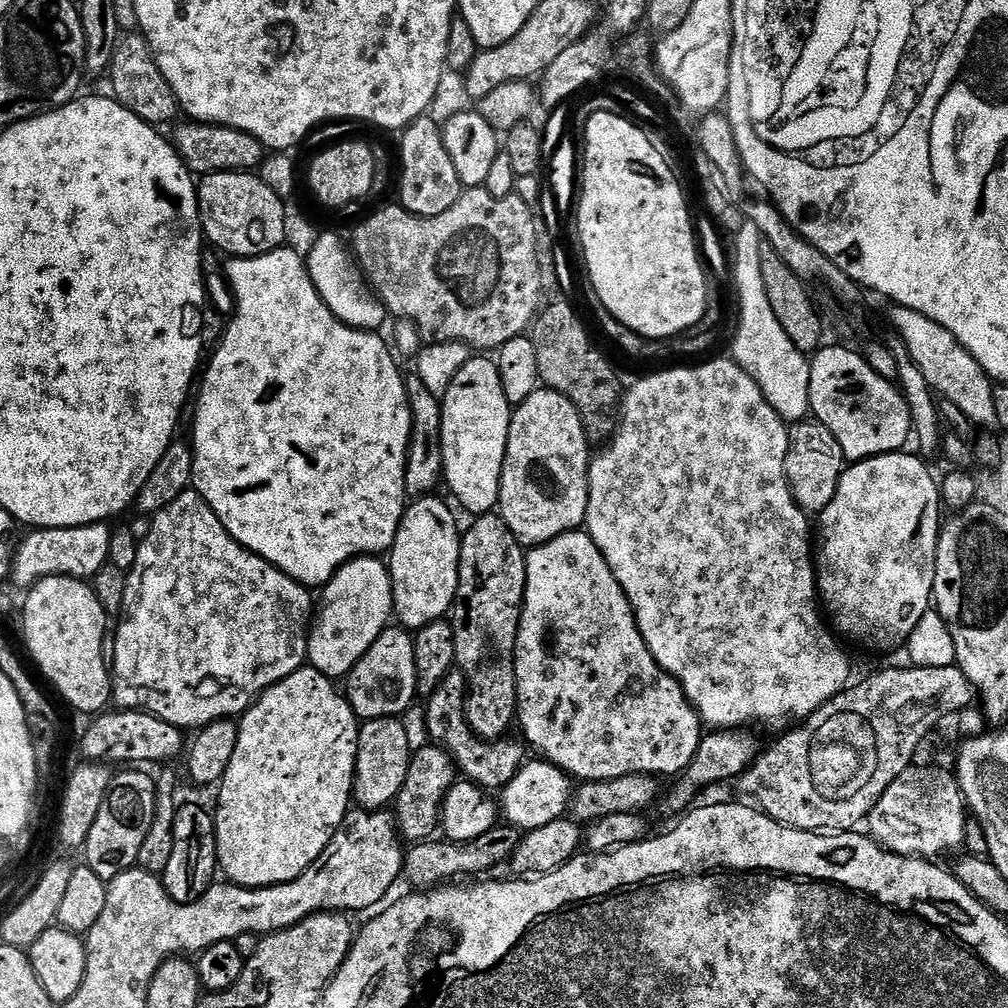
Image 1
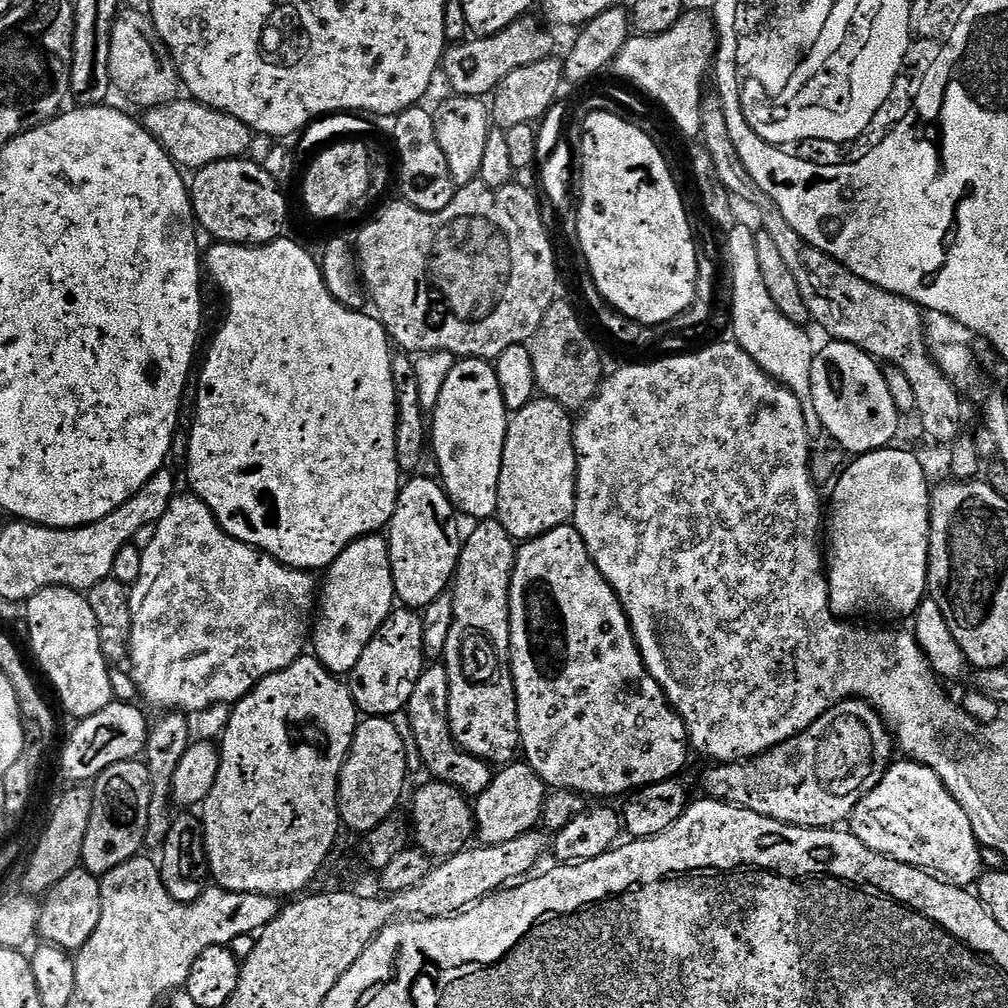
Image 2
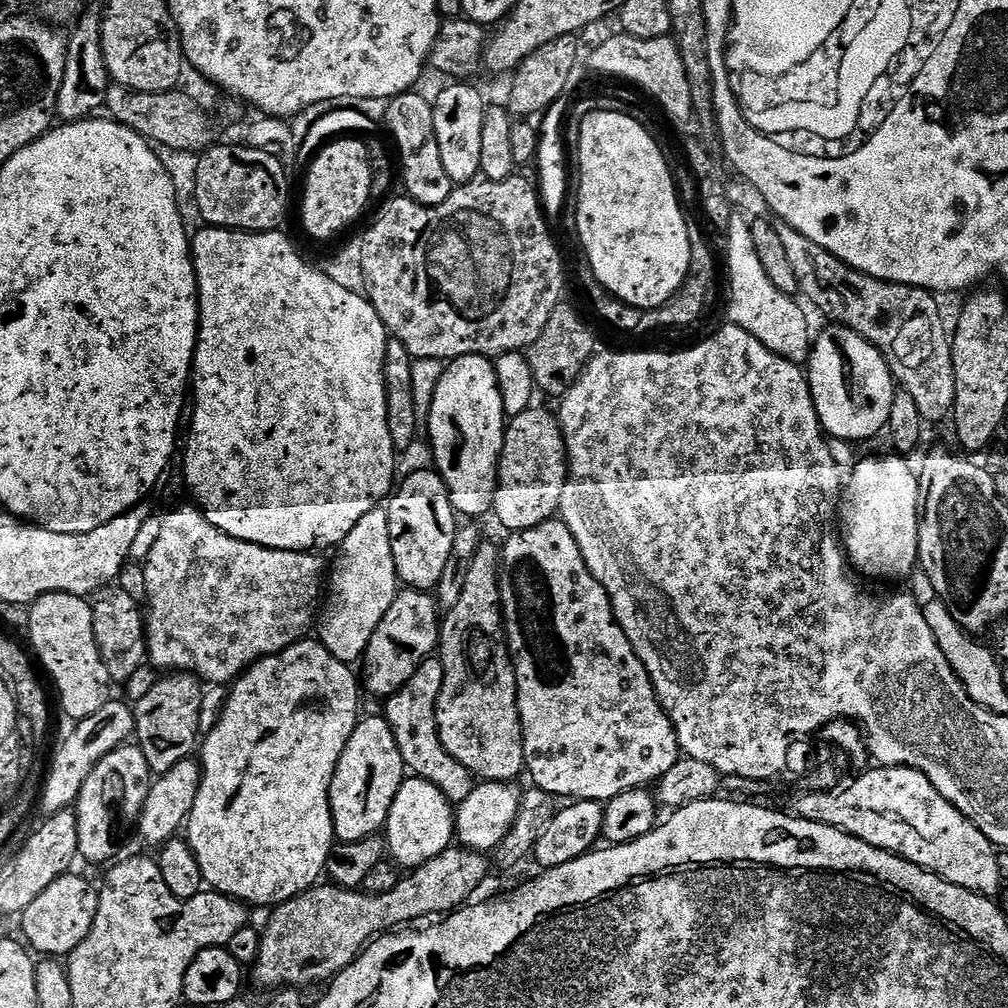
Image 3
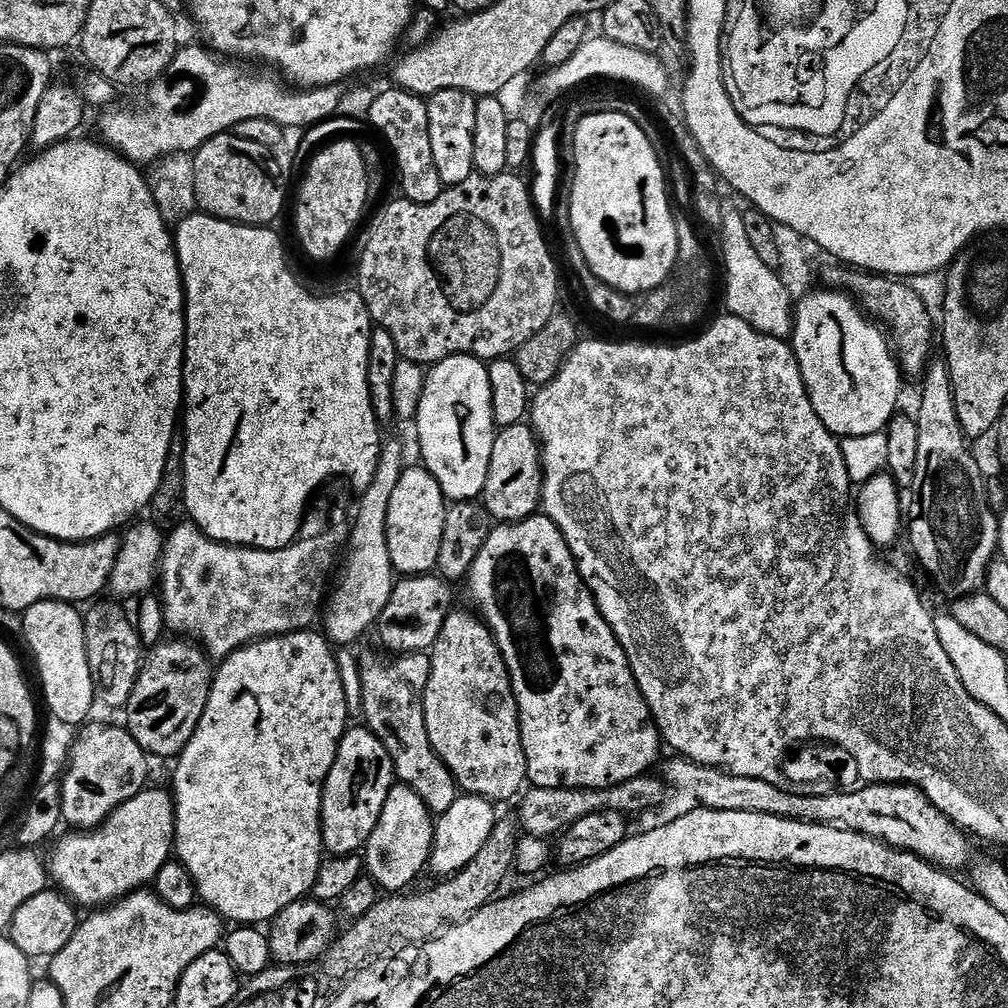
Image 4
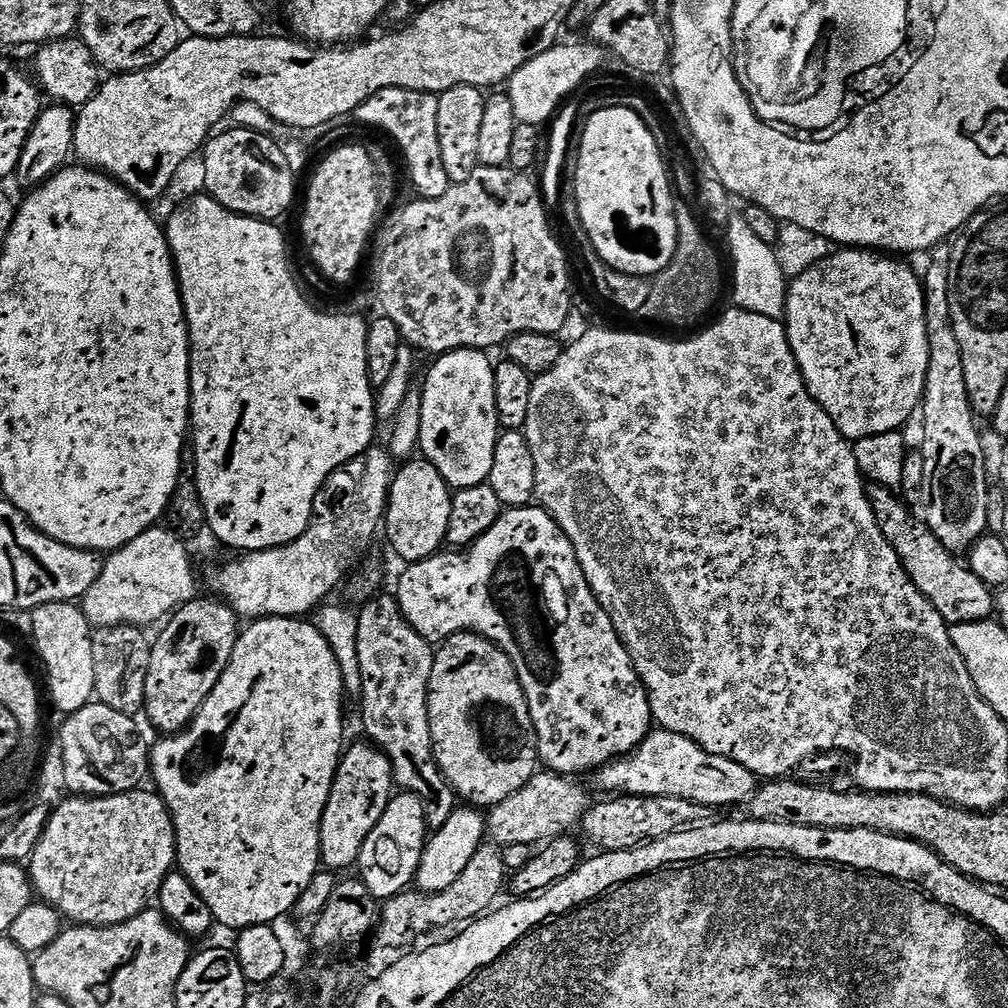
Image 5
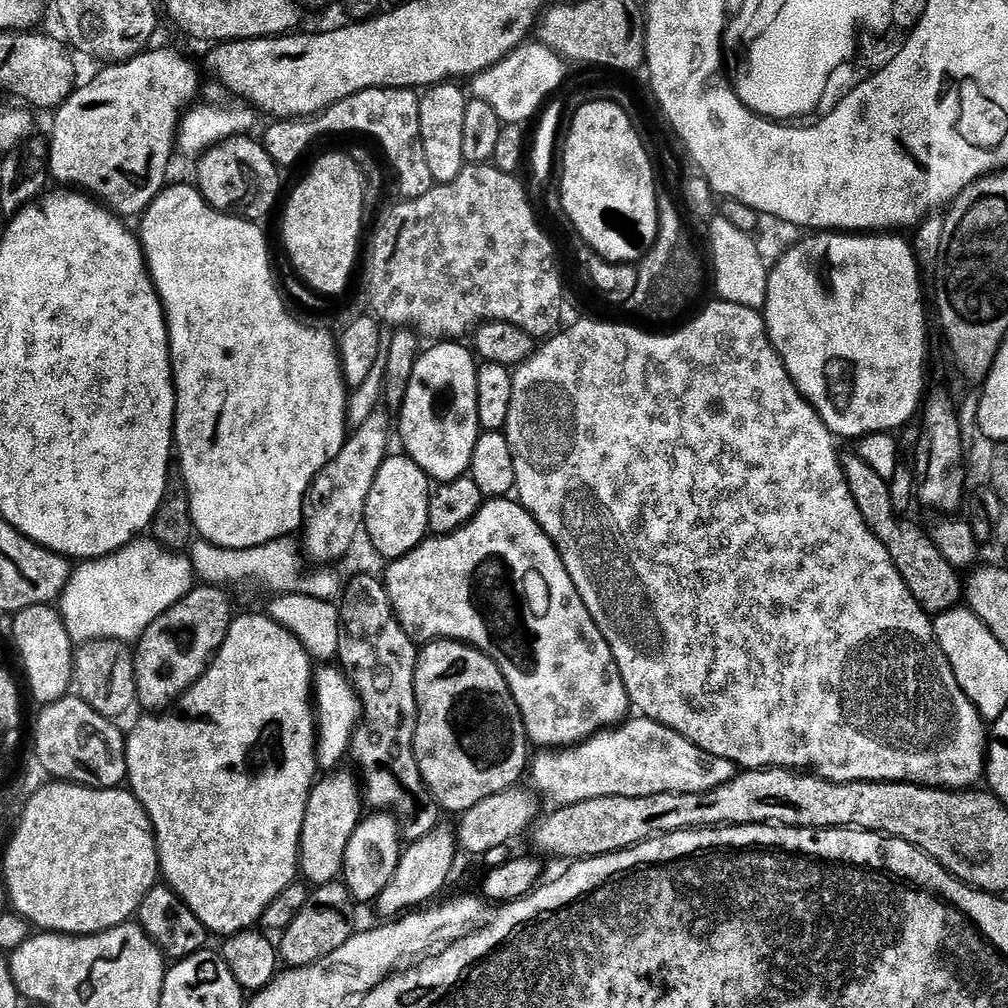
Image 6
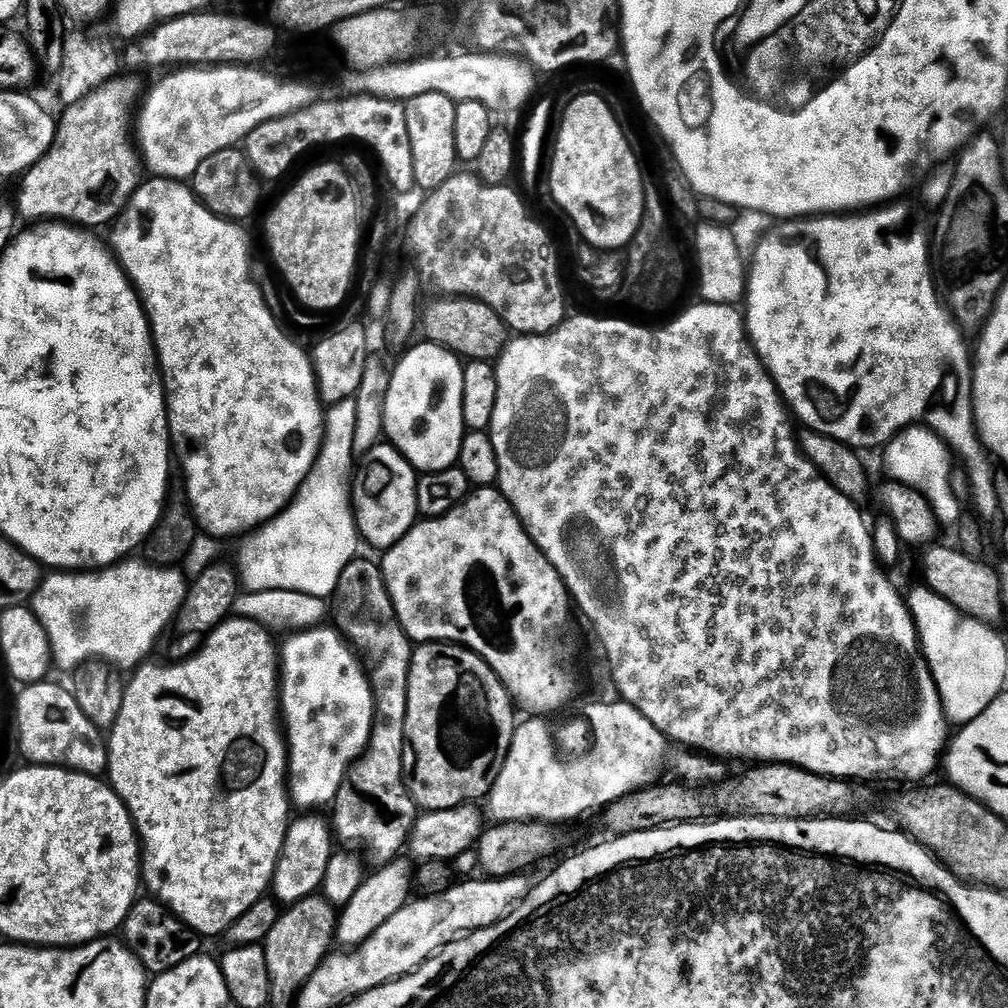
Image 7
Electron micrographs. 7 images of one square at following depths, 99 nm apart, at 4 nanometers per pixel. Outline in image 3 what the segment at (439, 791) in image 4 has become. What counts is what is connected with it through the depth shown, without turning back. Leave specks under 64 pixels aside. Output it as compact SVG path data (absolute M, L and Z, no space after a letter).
M439 657L424 658L417 665L407 685L387 697L382 715L391 727L395 741L398 742L399 753L402 754L405 769L415 779L428 781L438 787L442 794L457 806L466 800L476 782L473 775L441 746L436 722L436 704L440 698L444 678L430 676L426 672L430 664L434 664L438 668L438 672L444 672L444 664L441 663Z

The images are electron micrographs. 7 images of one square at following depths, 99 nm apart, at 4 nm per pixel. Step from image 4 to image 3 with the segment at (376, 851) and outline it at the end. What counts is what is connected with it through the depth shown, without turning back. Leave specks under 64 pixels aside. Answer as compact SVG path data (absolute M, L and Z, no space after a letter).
M405 778L388 811L388 823L382 836L388 839L388 852L396 864L411 870L438 858L447 848L453 847L456 833L454 805L440 789L428 781Z

